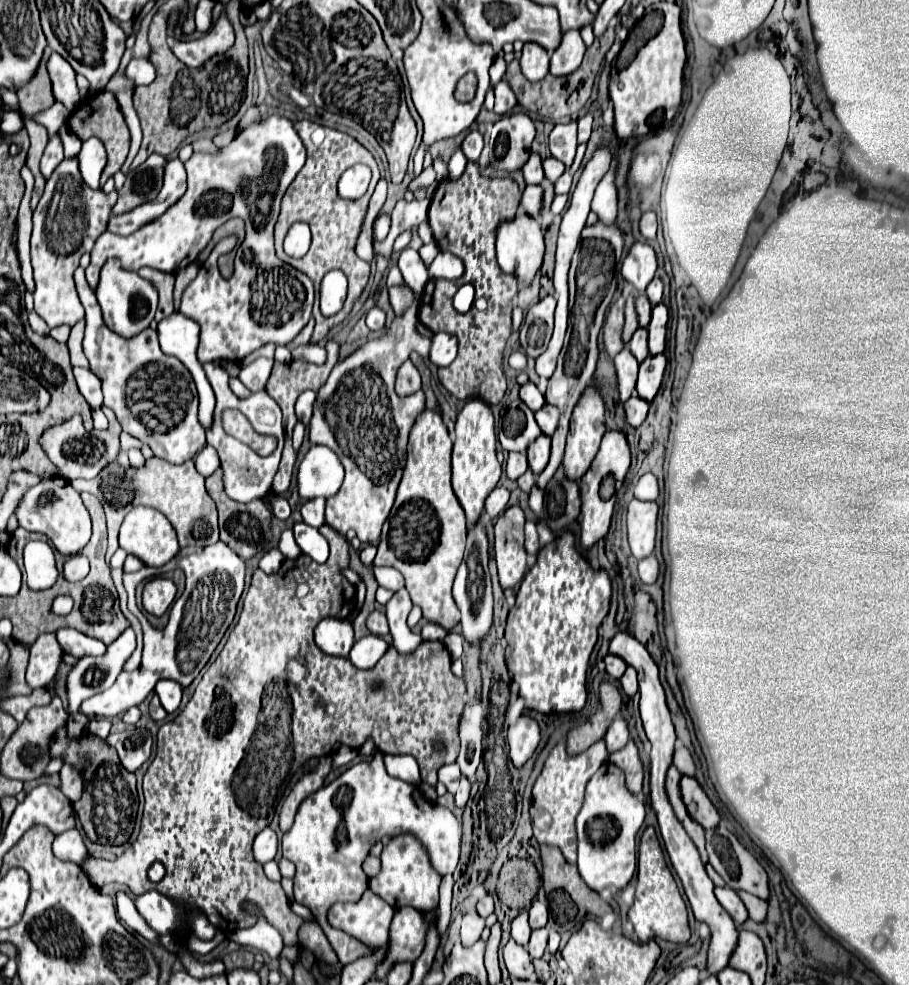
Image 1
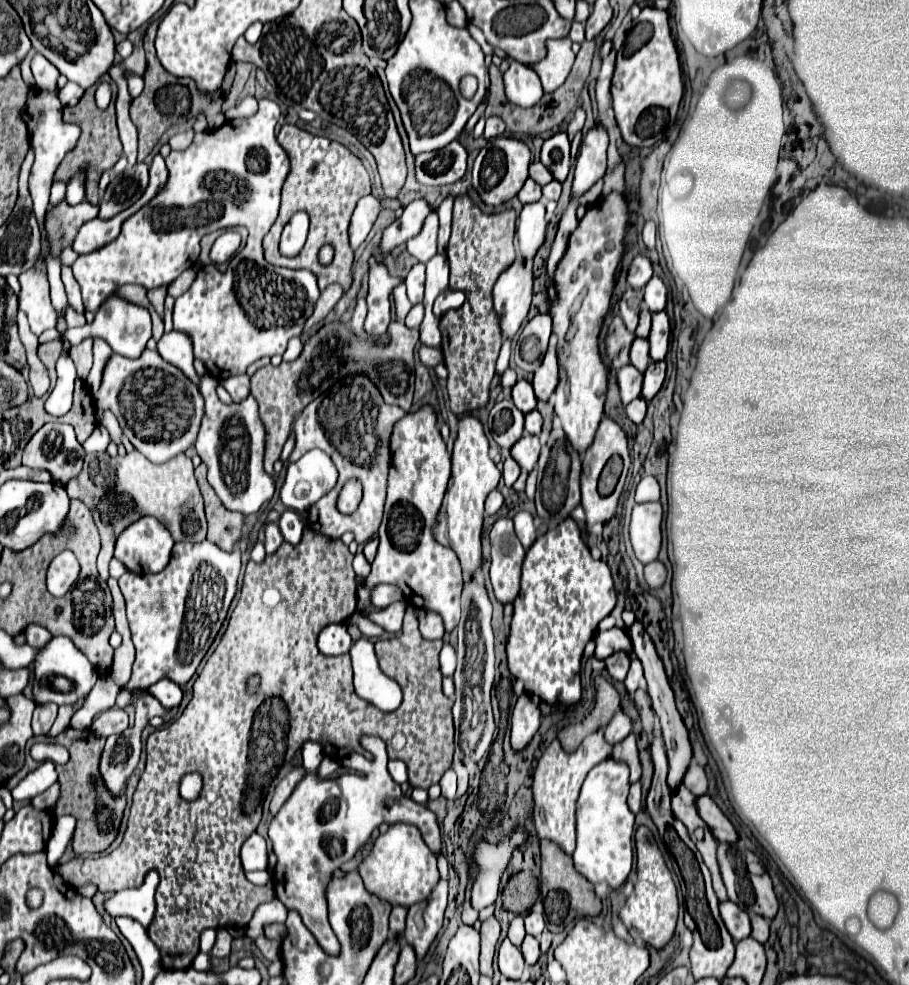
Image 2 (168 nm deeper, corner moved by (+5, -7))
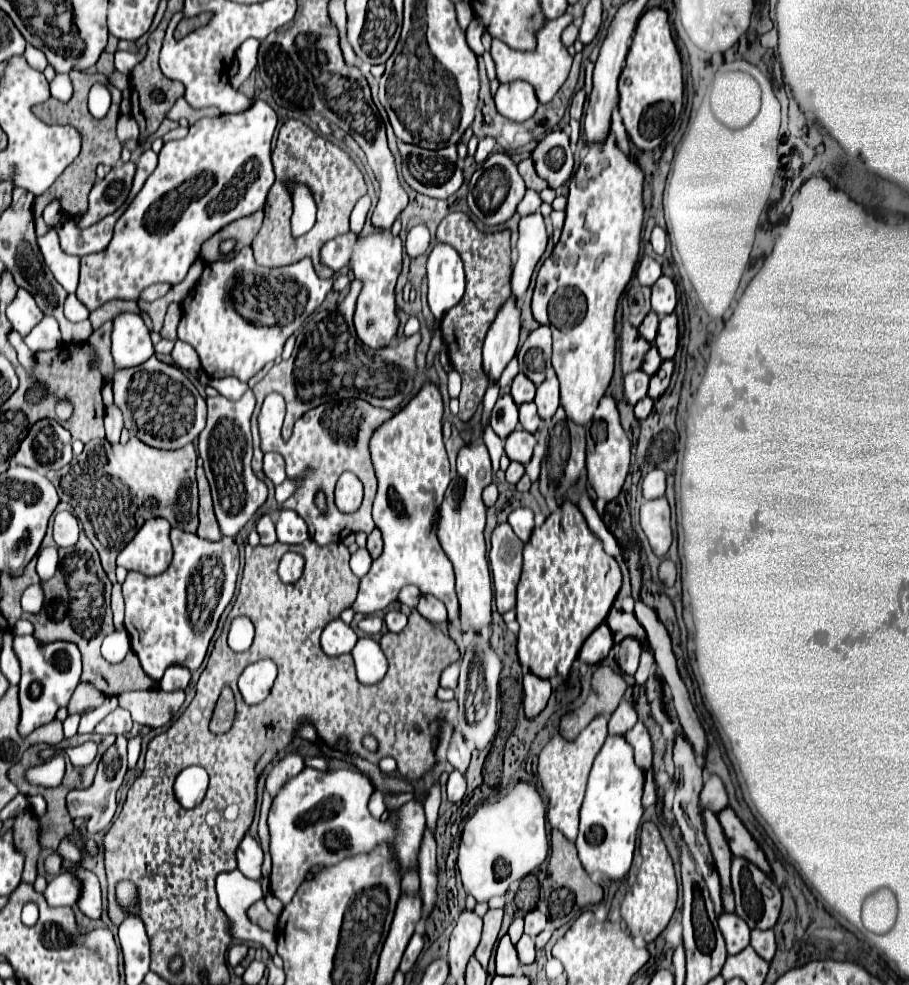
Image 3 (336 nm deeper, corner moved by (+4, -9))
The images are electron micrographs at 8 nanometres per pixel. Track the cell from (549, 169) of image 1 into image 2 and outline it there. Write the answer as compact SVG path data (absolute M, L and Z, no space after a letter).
M534 160L532 164L530 164L530 178L532 180L536 180L540 186L544 186L544 184L548 184L548 182L552 182L552 174L544 168L544 164L542 162L538 162L538 160Z

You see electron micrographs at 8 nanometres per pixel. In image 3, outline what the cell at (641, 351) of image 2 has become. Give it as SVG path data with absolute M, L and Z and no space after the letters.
M651 346L651 348L649 348L649 352L647 352L647 354L645 354L645 358L643 358L643 366L641 366L641 370L643 370L645 374L653 376L653 374L657 372L659 364L661 364L659 352L657 352L657 348L655 348L655 346Z

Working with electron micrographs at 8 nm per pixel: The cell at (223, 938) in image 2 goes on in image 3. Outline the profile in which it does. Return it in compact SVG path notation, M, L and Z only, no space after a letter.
M233 944L227 953L227 962L231 967L236 967L245 958L248 947L245 944Z

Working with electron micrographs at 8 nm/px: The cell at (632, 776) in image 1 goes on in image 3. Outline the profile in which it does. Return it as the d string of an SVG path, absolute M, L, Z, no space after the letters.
M637 722L629 730L629 734L625 734L625 740L635 750L635 762L637 762L637 766L641 766L641 770L649 770L653 754L651 754L651 738L649 738L647 728L643 726L643 722Z

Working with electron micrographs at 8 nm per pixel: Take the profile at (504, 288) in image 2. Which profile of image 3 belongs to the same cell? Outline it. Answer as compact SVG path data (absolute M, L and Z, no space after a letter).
M511 296L497 312L497 318L493 320L493 326L489 328L483 344L483 368L489 380L499 380L503 368L515 356L519 344L519 330L521 310Z

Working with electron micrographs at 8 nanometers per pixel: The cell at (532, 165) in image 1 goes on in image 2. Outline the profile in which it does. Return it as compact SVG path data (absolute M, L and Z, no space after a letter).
M528 178L526 184L524 184L524 188L518 192L518 200L522 204L532 204L532 202L538 202L540 198L542 198L540 184L536 184L532 178Z

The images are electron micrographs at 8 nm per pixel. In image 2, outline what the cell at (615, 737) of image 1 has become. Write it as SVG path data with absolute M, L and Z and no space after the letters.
M618 710L618 712L614 714L614 718L608 722L608 726L604 728L606 740L608 740L610 744L616 744L616 742L624 740L630 732L632 732L632 720L630 720L622 710Z

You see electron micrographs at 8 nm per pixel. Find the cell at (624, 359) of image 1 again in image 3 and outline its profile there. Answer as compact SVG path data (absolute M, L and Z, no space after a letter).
M643 370L629 372L623 380L625 384L625 398L631 406L635 406L641 398L647 396L647 386L649 386L649 376Z

